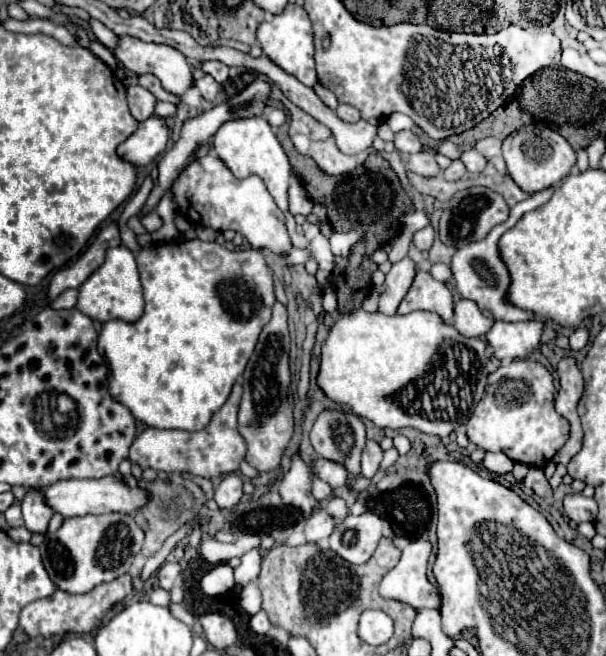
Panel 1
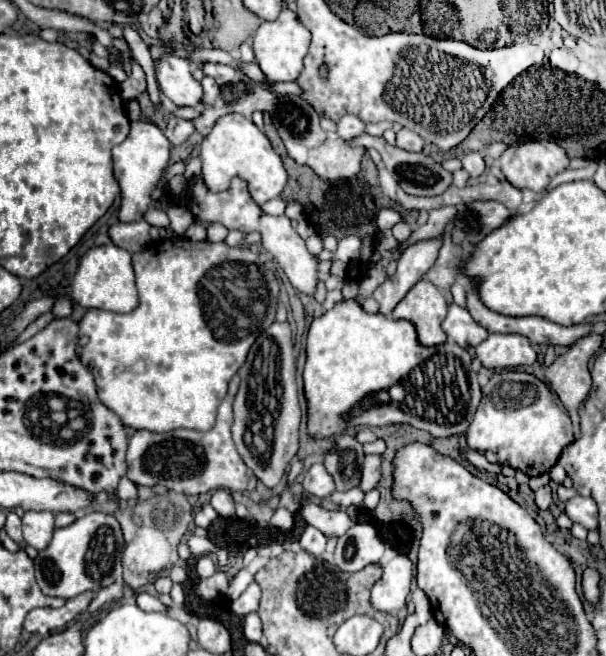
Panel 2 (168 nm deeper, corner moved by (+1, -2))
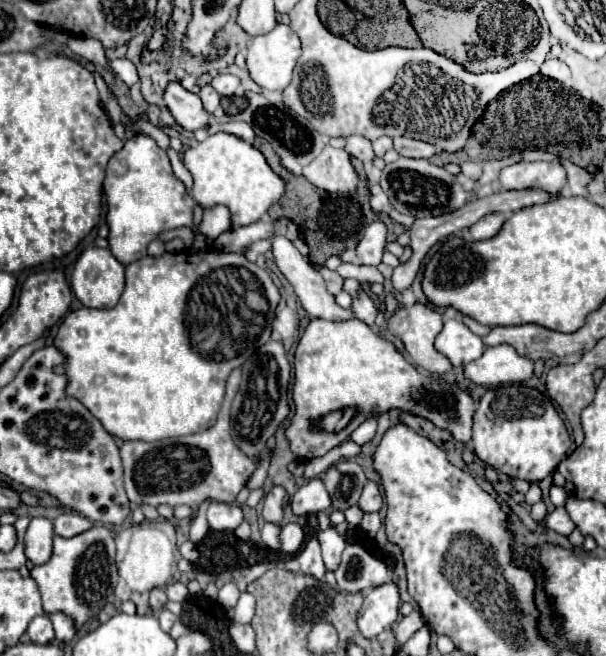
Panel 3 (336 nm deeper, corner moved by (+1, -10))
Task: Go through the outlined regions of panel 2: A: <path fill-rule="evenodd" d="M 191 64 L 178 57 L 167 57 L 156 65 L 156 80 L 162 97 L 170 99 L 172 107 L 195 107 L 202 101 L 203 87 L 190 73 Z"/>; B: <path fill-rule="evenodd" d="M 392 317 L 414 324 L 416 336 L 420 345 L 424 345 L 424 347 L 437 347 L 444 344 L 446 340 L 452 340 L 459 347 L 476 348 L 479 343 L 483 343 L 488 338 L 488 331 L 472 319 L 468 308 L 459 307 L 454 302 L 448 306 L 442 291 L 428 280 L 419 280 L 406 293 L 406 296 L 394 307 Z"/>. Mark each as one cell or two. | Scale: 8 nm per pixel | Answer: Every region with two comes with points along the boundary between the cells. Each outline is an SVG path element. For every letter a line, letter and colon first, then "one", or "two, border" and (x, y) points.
A: one
B: two, border (449, 306), (440, 326), (447, 339)

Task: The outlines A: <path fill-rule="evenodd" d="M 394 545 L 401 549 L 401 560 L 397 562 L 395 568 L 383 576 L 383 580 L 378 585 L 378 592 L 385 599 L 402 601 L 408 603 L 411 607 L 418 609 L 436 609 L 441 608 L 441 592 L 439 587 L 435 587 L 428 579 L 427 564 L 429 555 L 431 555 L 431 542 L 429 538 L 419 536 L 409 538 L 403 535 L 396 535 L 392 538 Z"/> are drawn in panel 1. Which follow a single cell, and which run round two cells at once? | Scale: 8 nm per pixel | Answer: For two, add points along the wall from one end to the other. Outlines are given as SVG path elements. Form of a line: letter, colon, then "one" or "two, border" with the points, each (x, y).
A: one

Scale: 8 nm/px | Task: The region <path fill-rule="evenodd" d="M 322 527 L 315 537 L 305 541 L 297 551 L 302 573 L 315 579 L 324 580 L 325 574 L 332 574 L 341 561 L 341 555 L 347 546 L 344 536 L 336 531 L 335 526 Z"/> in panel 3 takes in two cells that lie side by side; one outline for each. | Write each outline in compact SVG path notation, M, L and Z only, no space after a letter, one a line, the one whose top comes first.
M327 525L328 529L325 529L325 526L322 527L316 534L318 542L321 545L322 558L326 566L328 573L332 574L338 564L341 561L341 555L344 551L344 548L347 546L347 541L344 536L340 535L336 531L335 526Z
M312 537L310 540L305 541L300 550L297 551L298 561L302 565L302 573L310 575L315 579L324 580L326 570L325 563L322 558L321 545L318 538Z

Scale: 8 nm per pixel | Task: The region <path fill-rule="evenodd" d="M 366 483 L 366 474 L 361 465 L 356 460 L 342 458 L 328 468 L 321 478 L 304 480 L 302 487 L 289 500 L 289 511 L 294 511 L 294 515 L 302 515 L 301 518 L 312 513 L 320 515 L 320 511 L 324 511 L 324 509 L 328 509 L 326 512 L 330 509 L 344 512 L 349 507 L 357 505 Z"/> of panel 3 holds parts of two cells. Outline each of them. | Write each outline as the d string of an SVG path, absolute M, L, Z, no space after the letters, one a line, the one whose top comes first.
M342 458L323 473L324 486L331 497L332 509L342 512L357 505L363 487L367 483L366 474L356 460Z
M322 477L304 480L302 487L292 495L289 502L289 511L294 511L294 515L302 515L301 518L312 513L320 515L320 511L328 509L328 512L332 509L331 497Z

